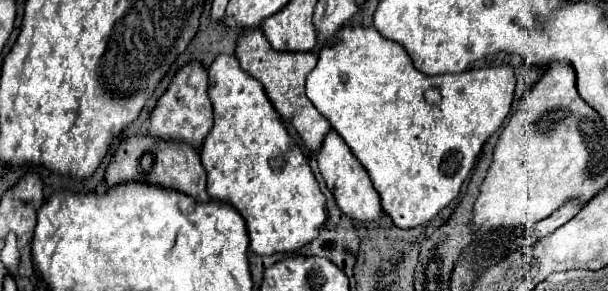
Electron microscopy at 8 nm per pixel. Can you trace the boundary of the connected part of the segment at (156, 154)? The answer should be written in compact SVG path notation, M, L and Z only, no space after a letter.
M138 134L138 136L128 136L118 152L114 154L112 162L106 168L106 188L120 186L124 182L142 182L150 186L160 186L160 188L170 188L182 194L188 194L196 202L206 202L210 200L206 194L206 172L200 164L200 156L196 150L192 150L186 144L178 142L162 142L158 138L152 138L148 134Z

